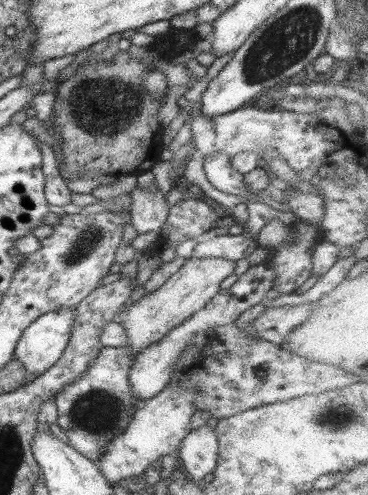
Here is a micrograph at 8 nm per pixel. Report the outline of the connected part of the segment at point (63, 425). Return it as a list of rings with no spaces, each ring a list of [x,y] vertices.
[[[103,347],[81,377],[63,386],[52,398],[58,410],[56,422],[66,444],[89,461],[97,462],[102,449],[106,448],[109,440],[121,435],[133,411],[137,411],[137,406],[141,404],[130,394],[128,382],[134,358],[135,355],[129,353],[127,348]]]

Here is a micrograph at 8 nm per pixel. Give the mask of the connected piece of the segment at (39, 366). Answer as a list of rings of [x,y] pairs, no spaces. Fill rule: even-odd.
[[[56,308],[56,310],[39,316],[22,331],[13,356],[22,363],[22,370],[27,375],[41,376],[58,361],[70,338],[70,329],[74,324],[74,314],[75,308]]]

